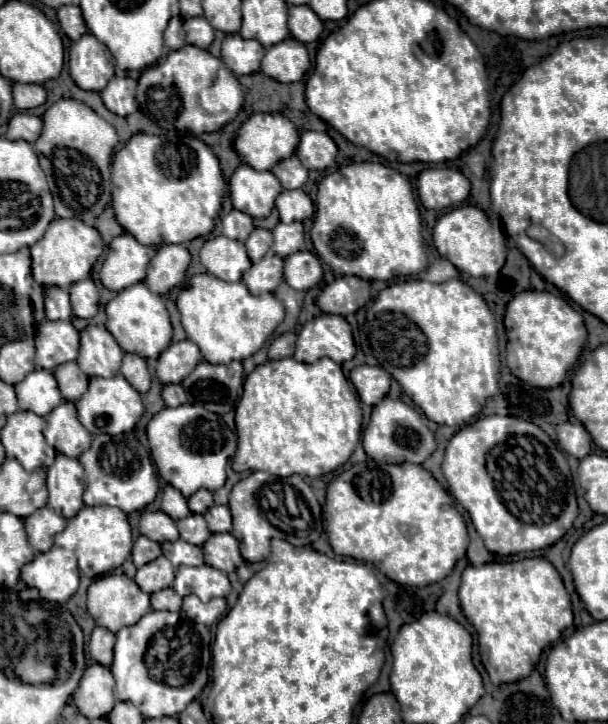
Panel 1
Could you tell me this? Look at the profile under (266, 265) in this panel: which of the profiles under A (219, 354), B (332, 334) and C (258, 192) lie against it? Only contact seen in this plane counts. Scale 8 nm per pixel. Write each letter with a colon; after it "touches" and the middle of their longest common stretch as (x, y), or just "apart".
A: touches (250, 292)
B: apart
C: apart

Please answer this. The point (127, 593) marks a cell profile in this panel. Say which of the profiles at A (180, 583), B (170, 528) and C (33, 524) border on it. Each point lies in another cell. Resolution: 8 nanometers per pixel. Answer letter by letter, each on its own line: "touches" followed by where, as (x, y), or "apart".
A: apart
B: apart
C: apart

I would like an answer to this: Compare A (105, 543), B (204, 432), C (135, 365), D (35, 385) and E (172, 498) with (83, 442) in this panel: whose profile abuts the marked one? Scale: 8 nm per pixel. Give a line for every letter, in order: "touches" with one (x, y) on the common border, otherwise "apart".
A: apart
B: apart
C: apart
D: touches (53, 408)
E: apart

